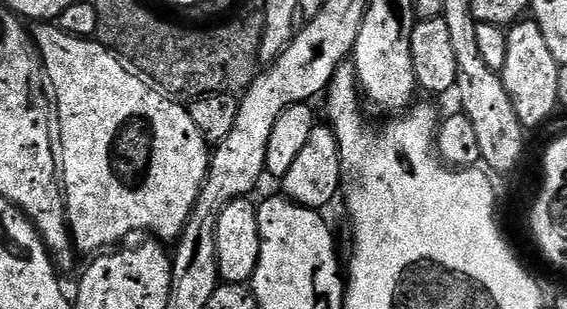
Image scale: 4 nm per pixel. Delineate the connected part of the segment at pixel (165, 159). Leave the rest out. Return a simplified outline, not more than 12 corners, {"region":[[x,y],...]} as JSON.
{"region":[[36,26],[86,256],[178,239],[211,164],[190,109]]}

